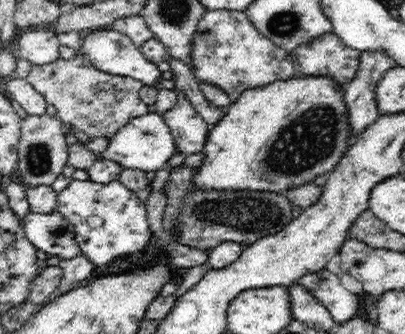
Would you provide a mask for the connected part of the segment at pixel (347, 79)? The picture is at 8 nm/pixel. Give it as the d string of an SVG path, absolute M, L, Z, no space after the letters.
M333 33L296 47L291 53L304 76L332 78L338 86L348 86L359 71L360 52L348 48Z

